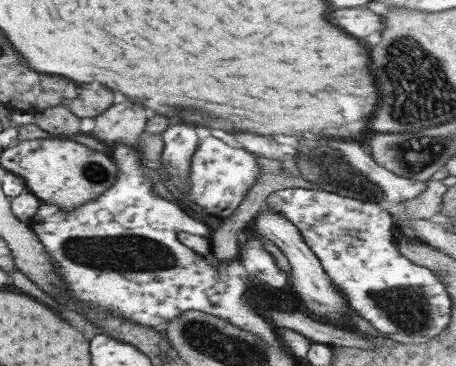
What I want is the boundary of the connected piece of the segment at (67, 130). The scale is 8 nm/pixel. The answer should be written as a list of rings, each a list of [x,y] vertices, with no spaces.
[[[57,105],[48,109],[34,112],[35,124],[49,132],[52,137],[72,137],[79,131],[80,118],[63,105]]]

